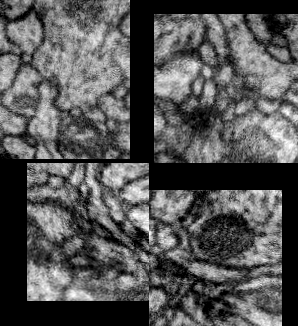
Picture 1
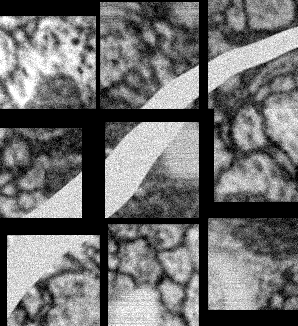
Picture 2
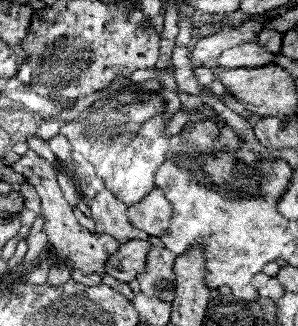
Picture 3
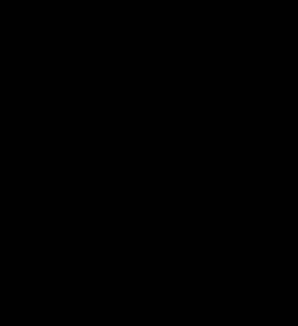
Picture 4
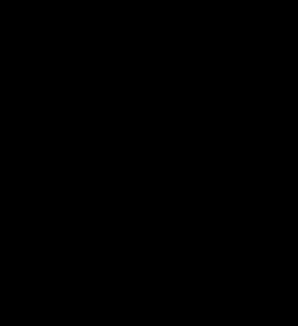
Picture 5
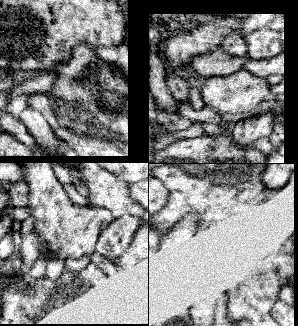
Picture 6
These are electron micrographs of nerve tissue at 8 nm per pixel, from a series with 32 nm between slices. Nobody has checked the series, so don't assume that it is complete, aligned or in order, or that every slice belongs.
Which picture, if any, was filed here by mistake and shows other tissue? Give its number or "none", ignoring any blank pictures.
none

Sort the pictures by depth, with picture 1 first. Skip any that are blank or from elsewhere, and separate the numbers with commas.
1, 3, 6, 2

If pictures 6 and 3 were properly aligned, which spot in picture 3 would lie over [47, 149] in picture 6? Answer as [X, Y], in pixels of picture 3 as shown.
[69, 170]

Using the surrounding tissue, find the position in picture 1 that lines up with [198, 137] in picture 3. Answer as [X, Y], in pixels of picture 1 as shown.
[110, 269]

